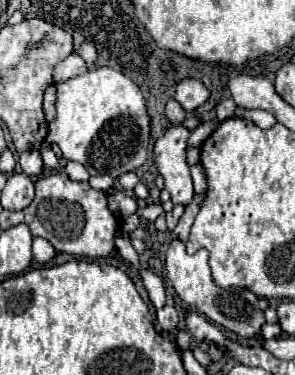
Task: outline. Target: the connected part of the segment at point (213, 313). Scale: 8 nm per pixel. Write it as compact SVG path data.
M173 239L169 243L167 257L165 257L165 269L167 269L169 281L173 283L175 293L189 307L193 307L197 313L203 313L205 317L209 317L213 323L221 325L223 329L227 329L239 337L245 337L245 339L259 337L265 317L257 305L257 297L249 289L239 289L239 287L221 289L221 287L217 287L211 279L211 269L207 265L207 257L209 257L209 253L205 249L199 249L197 253L187 255L185 245L181 241Z

